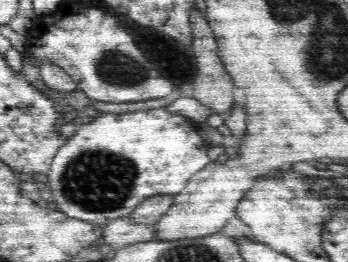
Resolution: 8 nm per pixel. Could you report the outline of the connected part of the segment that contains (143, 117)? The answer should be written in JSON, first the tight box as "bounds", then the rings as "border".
{"bounds":[47,108,211,227],"border":[[[164,108],[136,113],[104,113],[92,119],[70,137],[54,155],[54,163],[47,171],[49,188],[52,190],[51,206],[75,220],[104,227],[109,221],[129,216],[137,205],[154,196],[175,196],[187,185],[193,175],[210,166],[208,148],[211,146],[194,129],[192,120],[170,113]]]}

